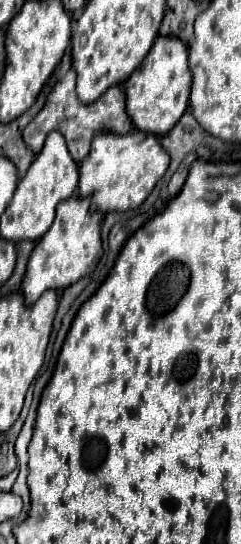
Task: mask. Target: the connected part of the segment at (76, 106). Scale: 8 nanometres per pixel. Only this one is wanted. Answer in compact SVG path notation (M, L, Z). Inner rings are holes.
M69 68L65 72L65 76L49 92L43 110L23 130L23 140L35 154L39 154L39 150L43 148L43 138L53 130L57 130L65 136L67 148L69 148L73 160L83 162L89 154L89 142L91 142L93 134L97 134L99 130L111 130L115 134L127 134L133 130L133 122L131 122L131 118L127 114L127 106L125 106L123 88L119 84L113 84L101 98L97 98L91 104L83 104L75 92L75 70Z

